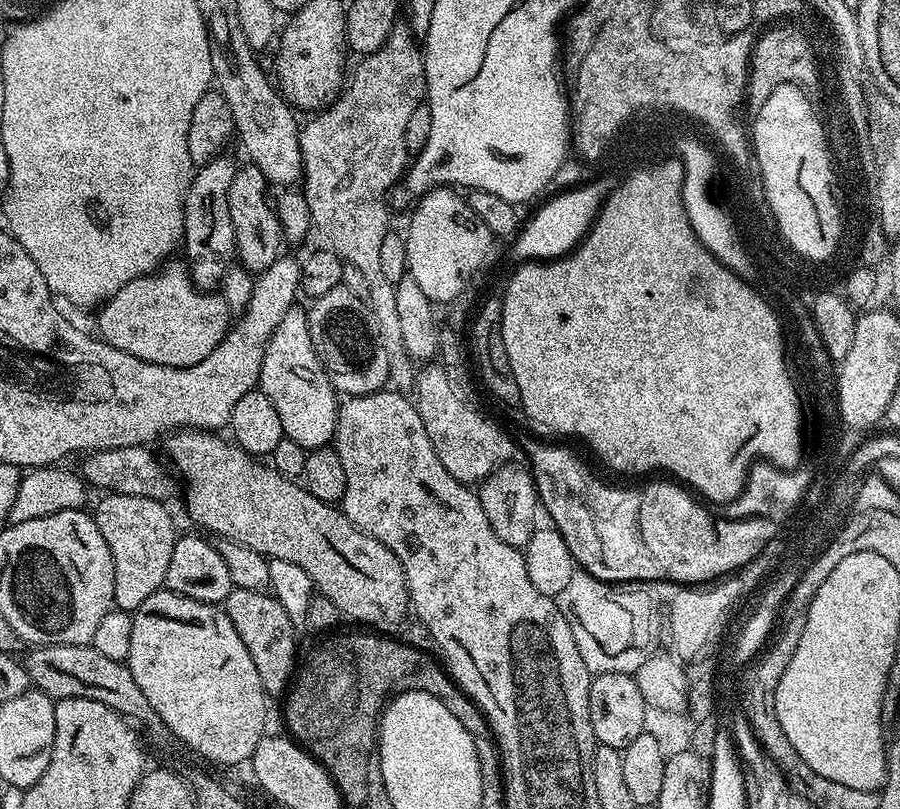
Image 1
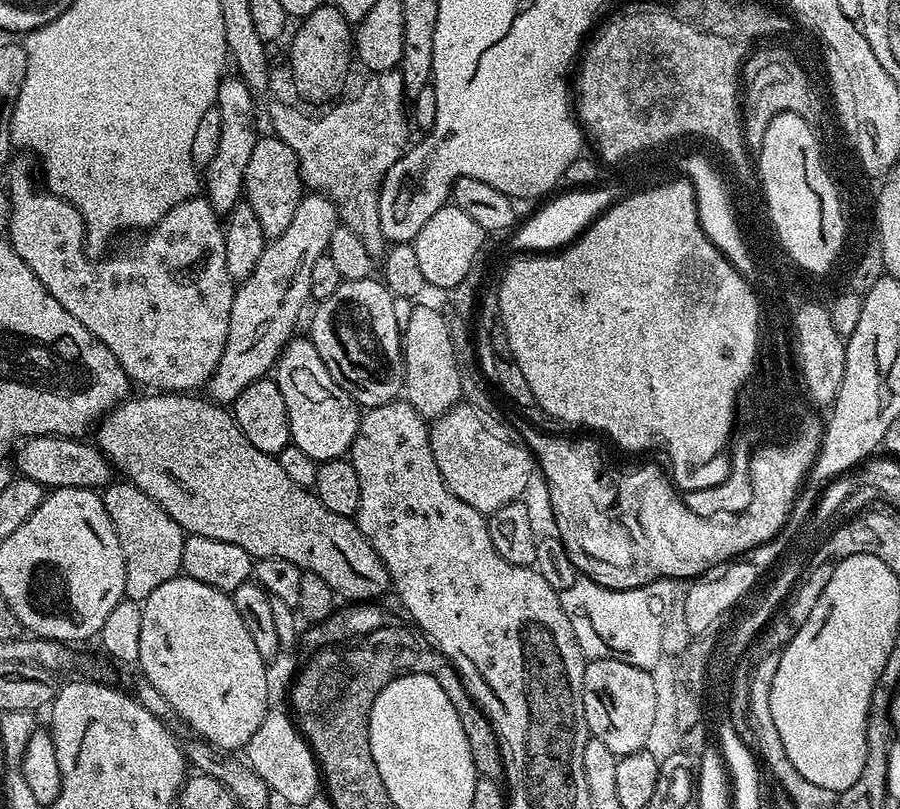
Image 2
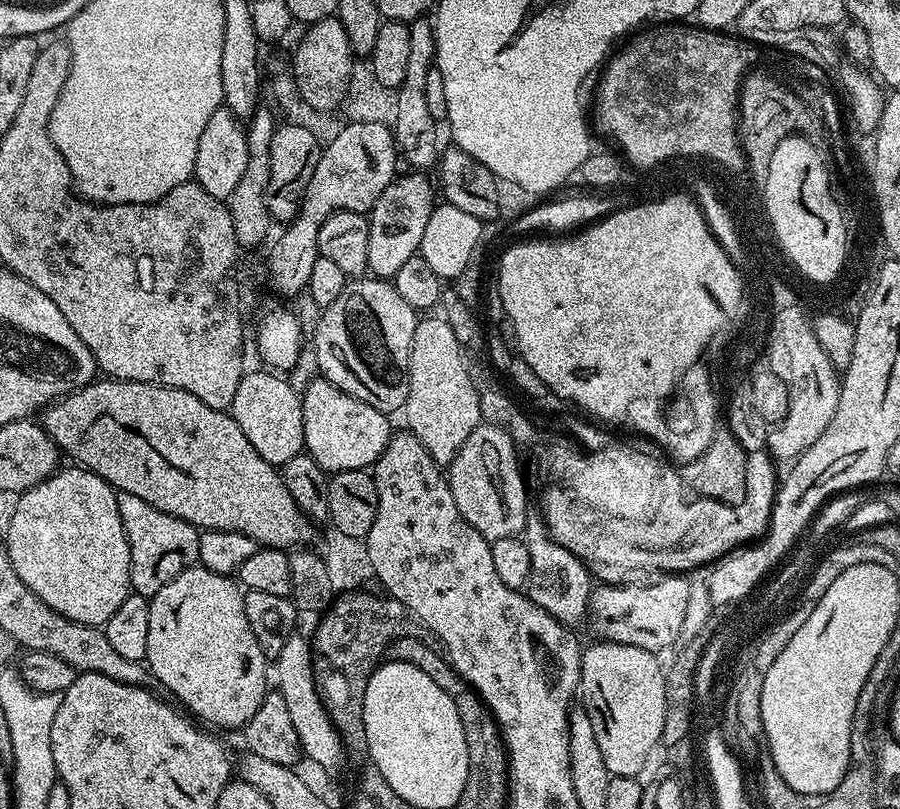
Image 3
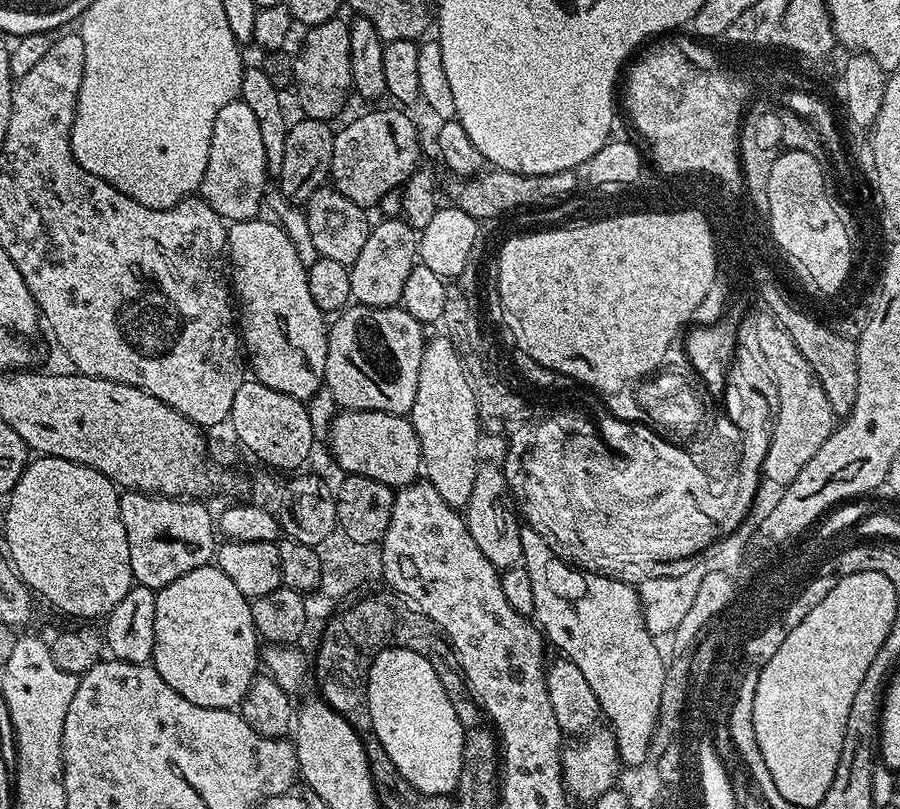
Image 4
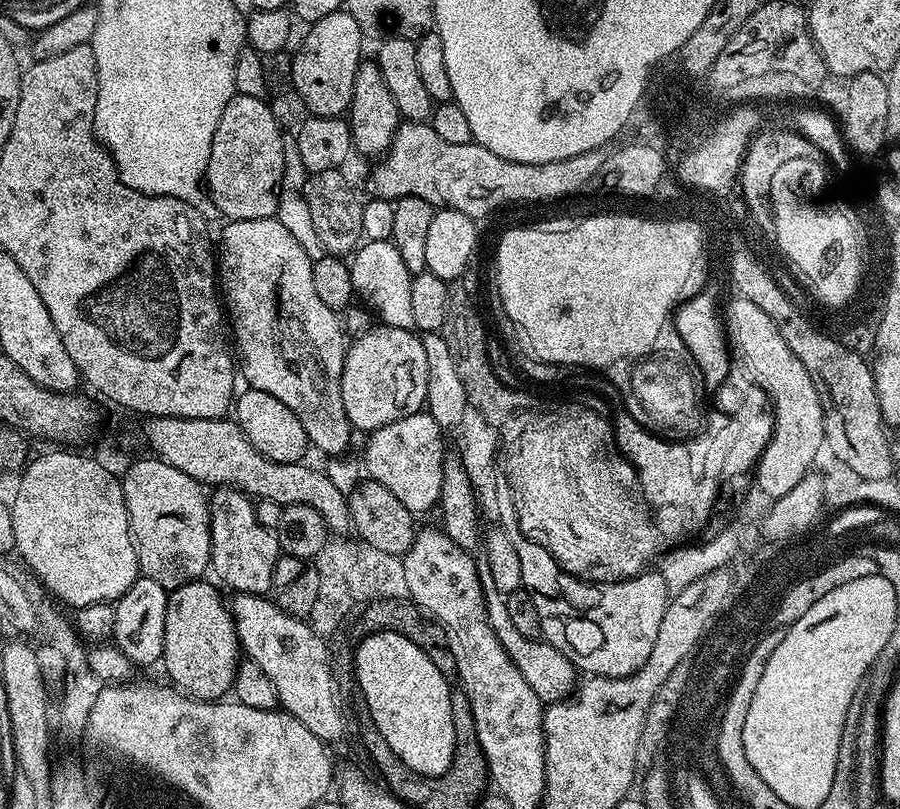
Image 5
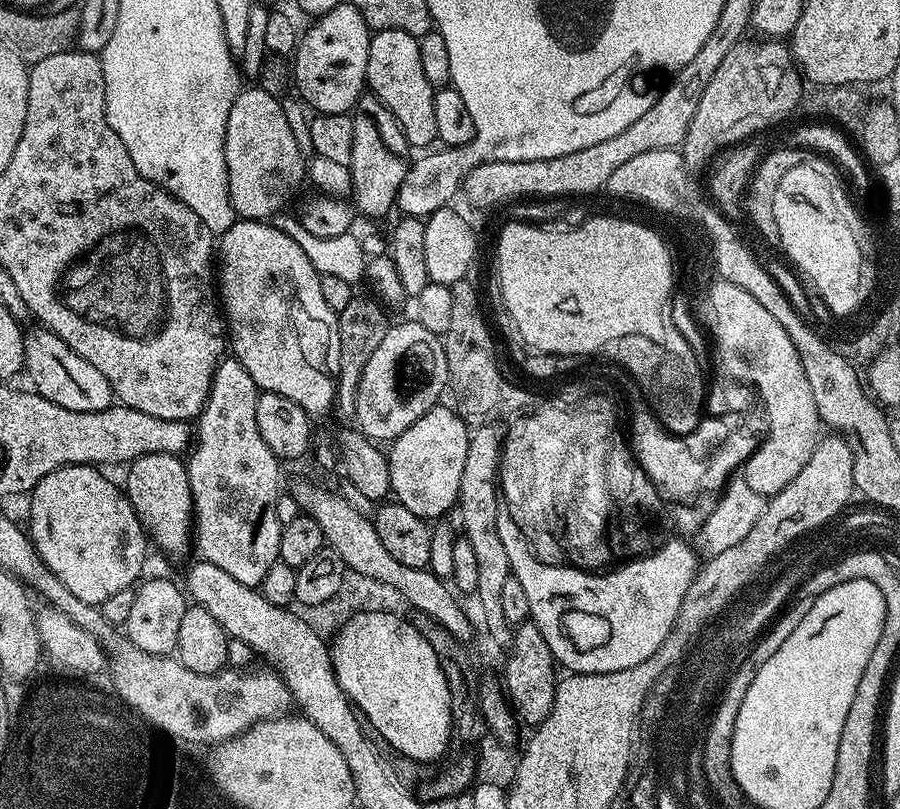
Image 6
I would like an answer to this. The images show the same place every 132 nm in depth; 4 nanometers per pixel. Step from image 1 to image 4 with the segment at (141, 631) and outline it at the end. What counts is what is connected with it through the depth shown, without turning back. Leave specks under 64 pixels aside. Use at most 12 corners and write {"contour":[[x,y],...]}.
{"contour":[[209,562],[156,592],[150,663],[194,706],[243,705],[248,597]]}

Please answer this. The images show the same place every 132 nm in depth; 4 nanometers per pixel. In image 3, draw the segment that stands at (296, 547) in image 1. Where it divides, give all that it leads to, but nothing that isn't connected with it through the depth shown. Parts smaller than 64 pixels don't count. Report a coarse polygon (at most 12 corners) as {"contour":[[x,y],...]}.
{"contour":[[97,378],[43,409],[69,461],[265,548],[313,521],[227,411]]}

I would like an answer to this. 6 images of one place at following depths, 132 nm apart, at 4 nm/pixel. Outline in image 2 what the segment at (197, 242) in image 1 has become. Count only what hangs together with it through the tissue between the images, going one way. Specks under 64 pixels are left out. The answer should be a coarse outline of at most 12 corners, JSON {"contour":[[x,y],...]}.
{"contour":[[238,74],[223,77],[215,107],[218,151],[202,172],[217,214],[241,199],[258,139],[256,100]]}

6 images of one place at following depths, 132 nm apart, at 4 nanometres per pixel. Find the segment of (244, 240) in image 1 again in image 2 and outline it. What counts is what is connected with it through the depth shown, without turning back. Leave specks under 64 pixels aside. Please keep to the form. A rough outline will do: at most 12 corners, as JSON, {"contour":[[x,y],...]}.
{"contour":[[261,135],[243,199],[268,240],[294,219],[304,180],[296,152]]}

